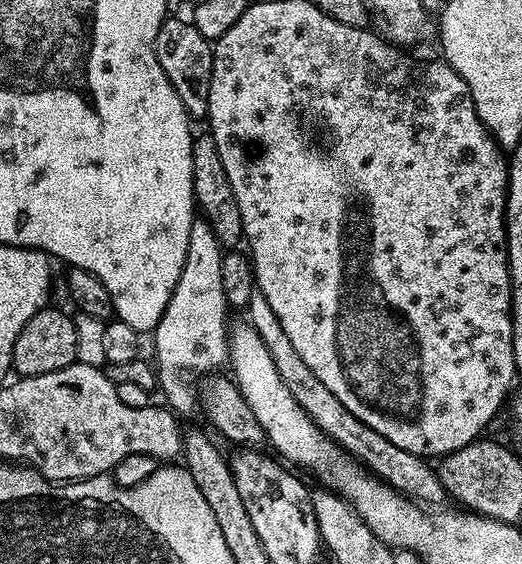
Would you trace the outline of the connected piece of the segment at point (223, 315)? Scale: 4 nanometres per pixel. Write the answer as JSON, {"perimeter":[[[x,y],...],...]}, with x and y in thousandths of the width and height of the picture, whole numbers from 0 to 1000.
{"perimeter":[[[375,385],[362,406],[354,470],[324,527],[324,541],[297,578],[297,637],[301,679],[312,686],[318,720],[337,738],[352,739],[377,722],[377,674],[421,656],[437,642],[439,546],[423,512],[423,463],[431,450],[408,406],[387,385]]]}

